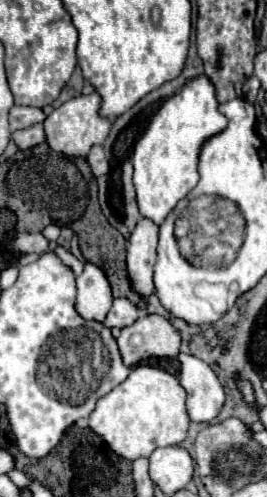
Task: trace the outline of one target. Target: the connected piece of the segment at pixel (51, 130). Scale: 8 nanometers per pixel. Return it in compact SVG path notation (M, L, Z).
M91 93L91 95L79 95L63 103L61 107L53 109L43 121L47 145L53 151L65 153L69 157L87 157L89 149L93 145L101 145L107 139L111 129L111 121L99 115L99 105L101 105L101 97L97 93Z

